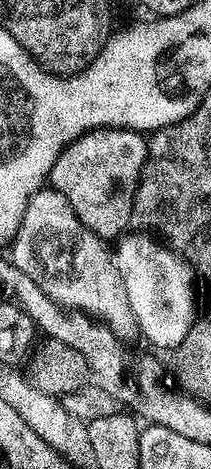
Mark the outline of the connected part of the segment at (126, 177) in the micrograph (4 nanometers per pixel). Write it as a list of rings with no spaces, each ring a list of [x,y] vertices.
[[[92,129],[83,137],[76,138],[60,159],[56,159],[48,181],[52,188],[64,195],[64,199],[68,199],[68,203],[72,203],[72,211],[76,211],[80,223],[88,231],[103,239],[118,239],[131,228],[134,197],[138,194],[138,181],[142,178],[142,168],[146,166],[147,152],[148,141],[141,132],[133,129]]]

